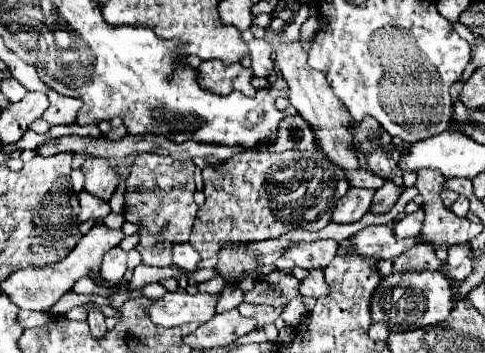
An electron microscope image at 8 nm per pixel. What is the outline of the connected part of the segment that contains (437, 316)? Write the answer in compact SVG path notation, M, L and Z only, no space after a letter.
M393 272L385 276L385 286L373 298L373 320L389 322L389 330L417 330L443 322L455 306L457 292L453 280L443 272Z

